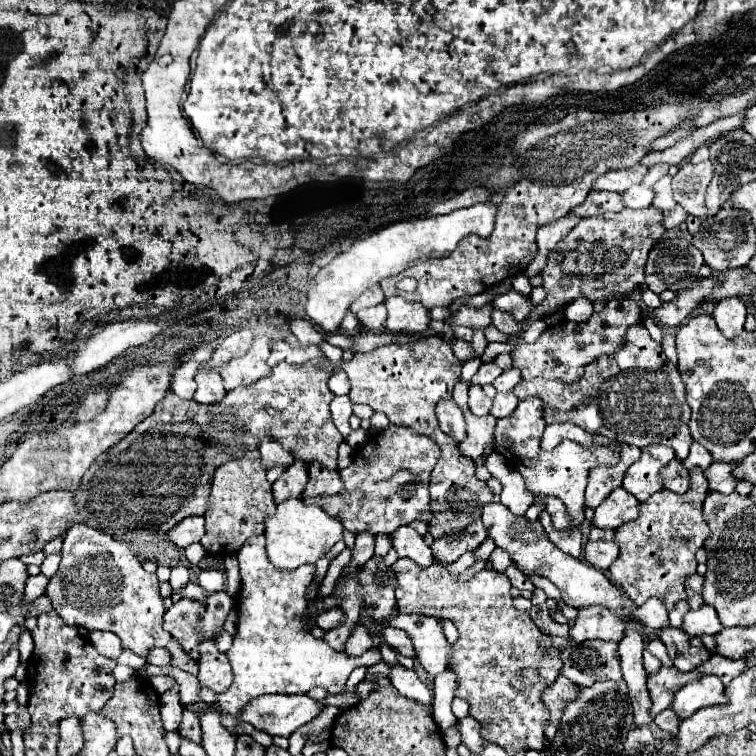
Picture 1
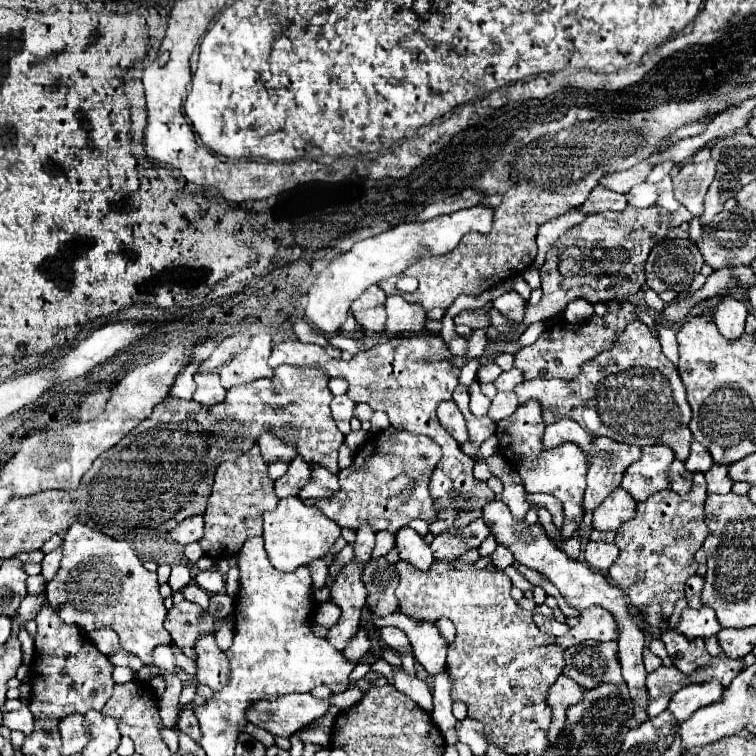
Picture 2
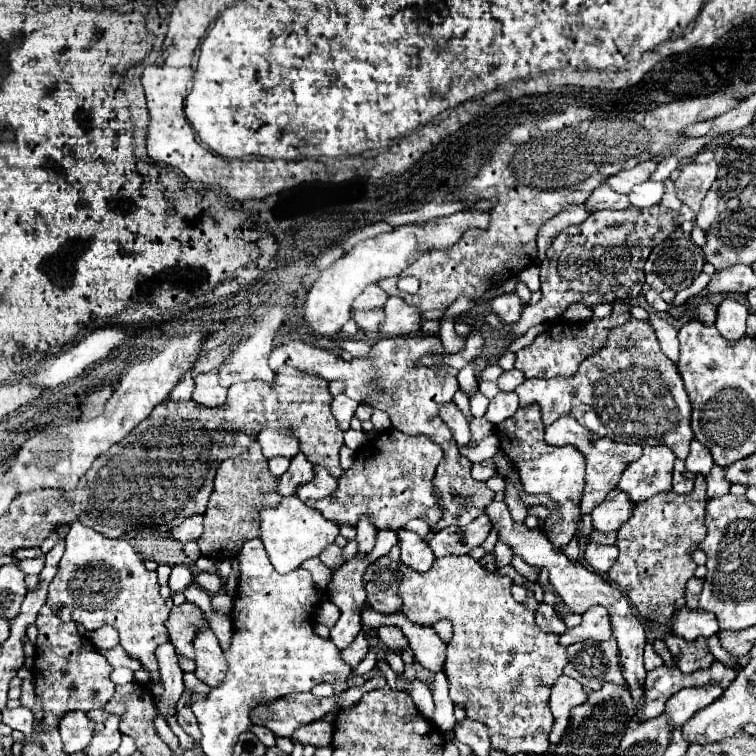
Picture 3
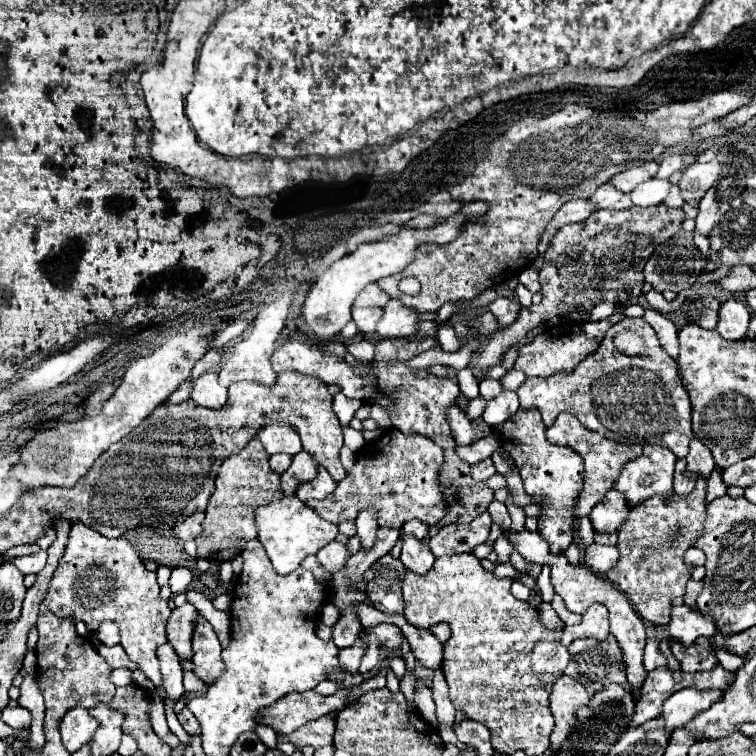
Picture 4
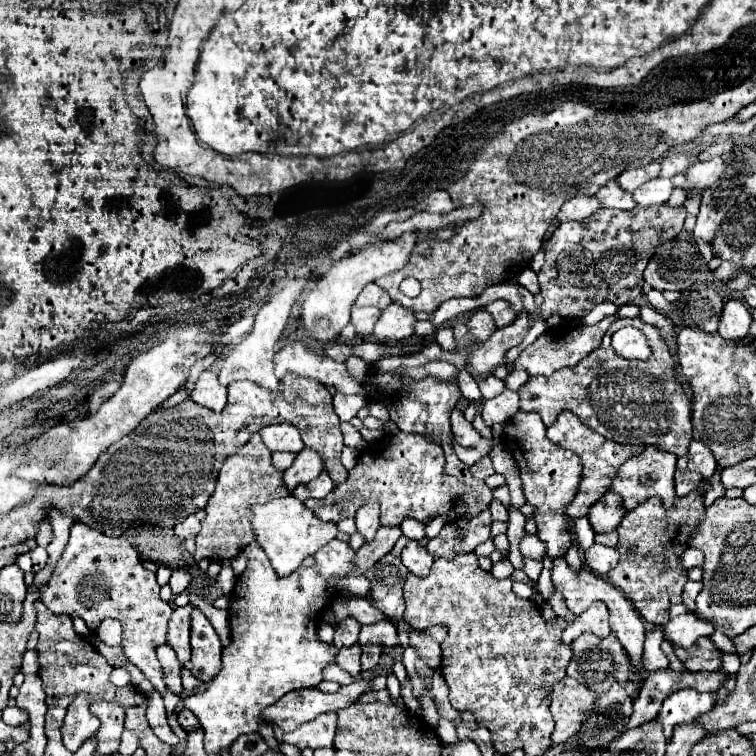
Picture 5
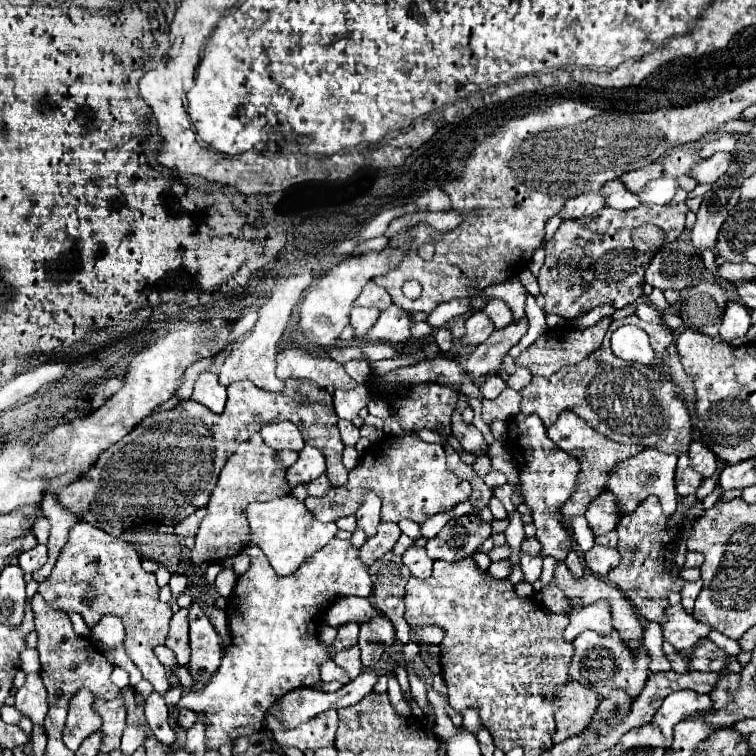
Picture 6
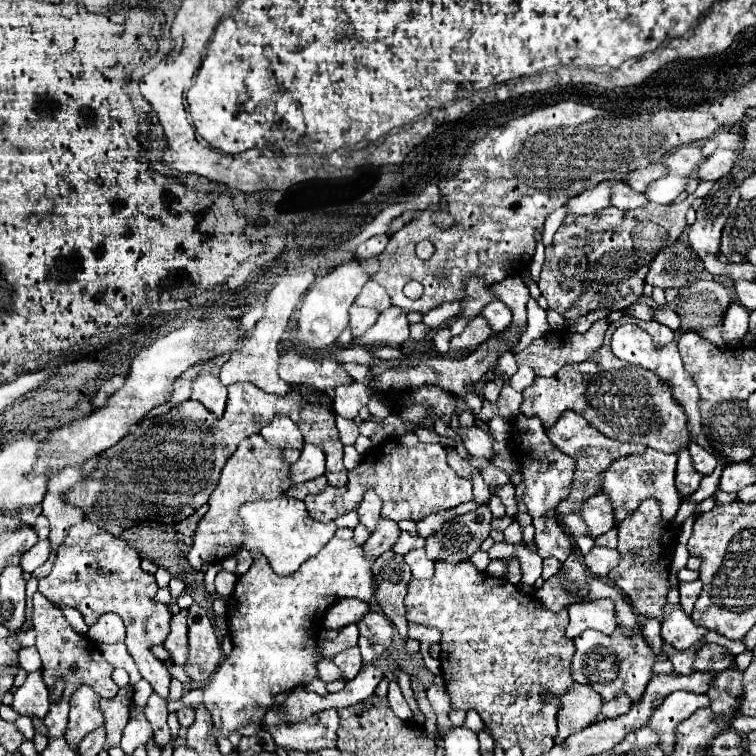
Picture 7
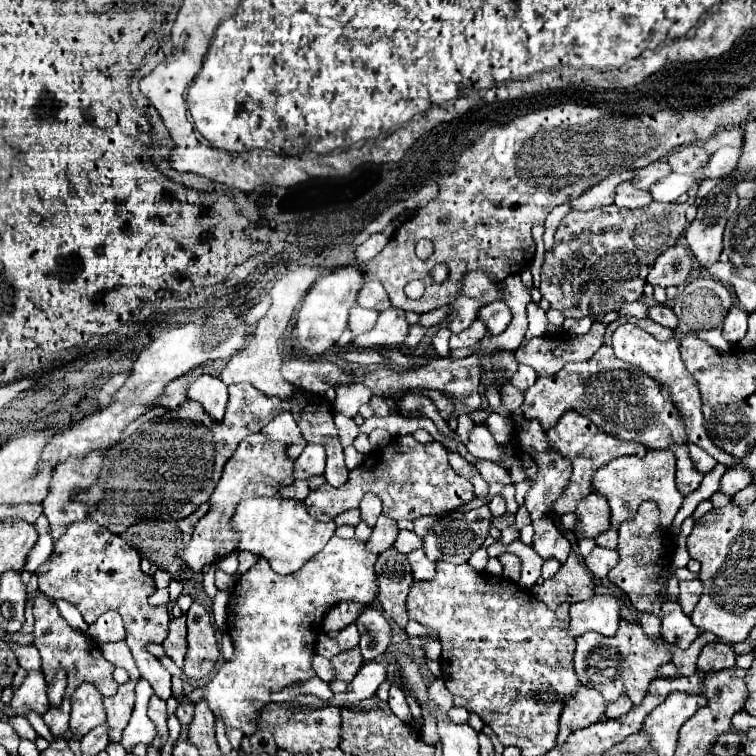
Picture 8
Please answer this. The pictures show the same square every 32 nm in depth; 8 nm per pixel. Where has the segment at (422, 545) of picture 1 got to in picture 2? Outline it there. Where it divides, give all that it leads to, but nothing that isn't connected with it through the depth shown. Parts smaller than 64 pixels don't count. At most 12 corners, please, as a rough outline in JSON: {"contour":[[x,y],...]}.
{"contour":[[404,526],[396,536],[402,560],[418,570],[432,566],[430,546]]}

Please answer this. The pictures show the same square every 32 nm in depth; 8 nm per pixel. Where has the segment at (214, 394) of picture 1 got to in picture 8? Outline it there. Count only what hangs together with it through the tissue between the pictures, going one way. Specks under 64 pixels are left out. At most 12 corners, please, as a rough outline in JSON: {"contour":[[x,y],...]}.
{"contour":[[198,376],[188,398],[216,420],[224,418],[228,390],[220,378]]}

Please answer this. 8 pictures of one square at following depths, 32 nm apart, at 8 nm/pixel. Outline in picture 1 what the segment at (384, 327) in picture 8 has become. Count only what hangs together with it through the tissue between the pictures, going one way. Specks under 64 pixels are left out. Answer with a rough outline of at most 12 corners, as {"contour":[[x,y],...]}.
{"contour":[[402,296],[386,300],[390,332],[420,334],[430,312]]}

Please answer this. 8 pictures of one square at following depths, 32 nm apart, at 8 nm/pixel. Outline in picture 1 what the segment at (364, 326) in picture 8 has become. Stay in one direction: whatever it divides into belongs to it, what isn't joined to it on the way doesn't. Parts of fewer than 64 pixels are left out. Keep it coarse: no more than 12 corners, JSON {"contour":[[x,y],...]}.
{"contour":[[384,304],[360,310],[362,326],[374,332],[386,330]]}

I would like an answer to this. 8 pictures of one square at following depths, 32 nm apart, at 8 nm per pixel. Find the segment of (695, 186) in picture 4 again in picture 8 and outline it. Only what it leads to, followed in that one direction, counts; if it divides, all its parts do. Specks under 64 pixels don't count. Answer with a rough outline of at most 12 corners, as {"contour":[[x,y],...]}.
{"contour":[[720,148],[702,166],[704,178],[732,174],[742,148]]}

